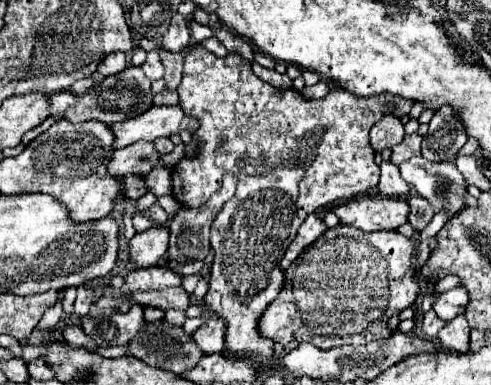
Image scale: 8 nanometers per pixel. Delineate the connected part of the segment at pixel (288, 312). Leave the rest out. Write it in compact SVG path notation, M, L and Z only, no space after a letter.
M284 284L282 292L278 294L278 300L274 300L270 308L266 308L260 324L262 336L280 342L284 346L292 340L300 344L302 342L314 344L314 336L310 336L310 328L306 328L306 324L302 324L298 316L298 304L294 304L294 288L290 286L294 284Z

